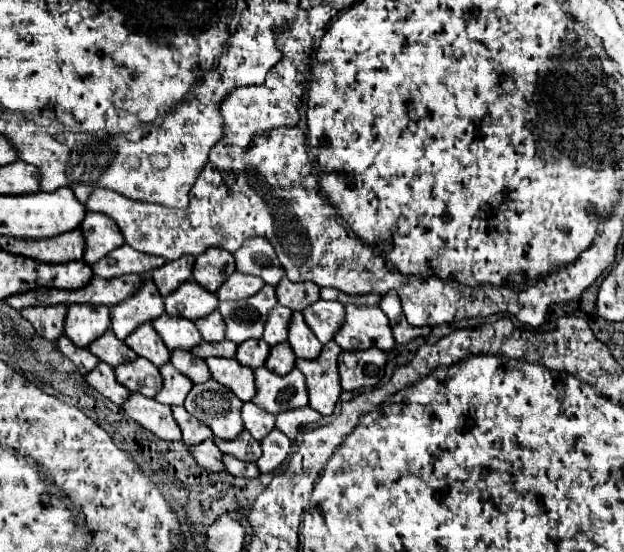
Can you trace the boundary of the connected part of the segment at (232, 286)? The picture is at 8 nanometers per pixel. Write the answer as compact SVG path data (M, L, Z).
M234 273L232 277L226 279L226 283L218 289L218 299L220 301L240 301L256 295L264 287L264 281L260 277L250 277L244 273Z

